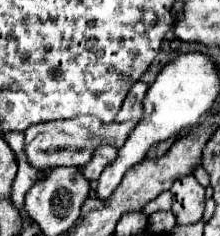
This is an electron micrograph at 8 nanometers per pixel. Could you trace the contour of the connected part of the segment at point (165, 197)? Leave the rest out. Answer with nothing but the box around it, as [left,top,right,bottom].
[143,192,172,216]

